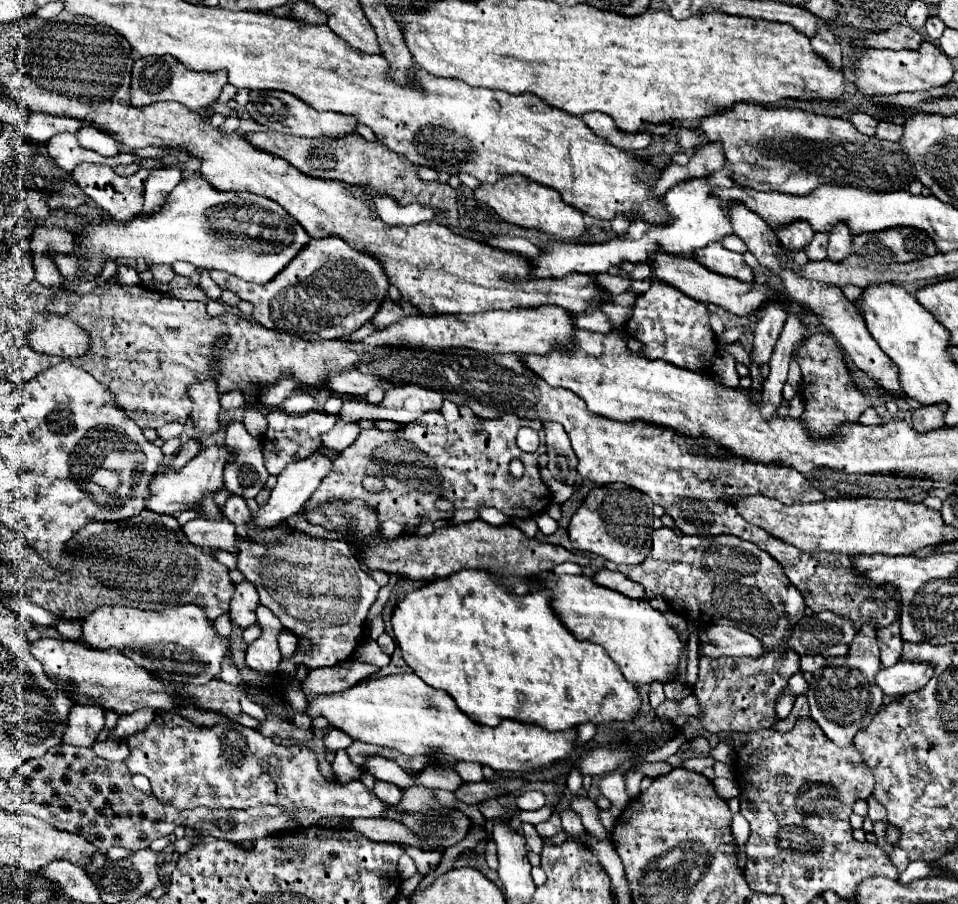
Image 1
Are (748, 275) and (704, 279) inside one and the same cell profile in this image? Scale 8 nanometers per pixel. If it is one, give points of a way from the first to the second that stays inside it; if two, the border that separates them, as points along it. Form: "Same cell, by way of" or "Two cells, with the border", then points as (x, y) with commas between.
Two cells, with the border (692, 256), (700, 264), (712, 270), (712, 272), (722, 276), (737, 278), (748, 284), (755, 281)

